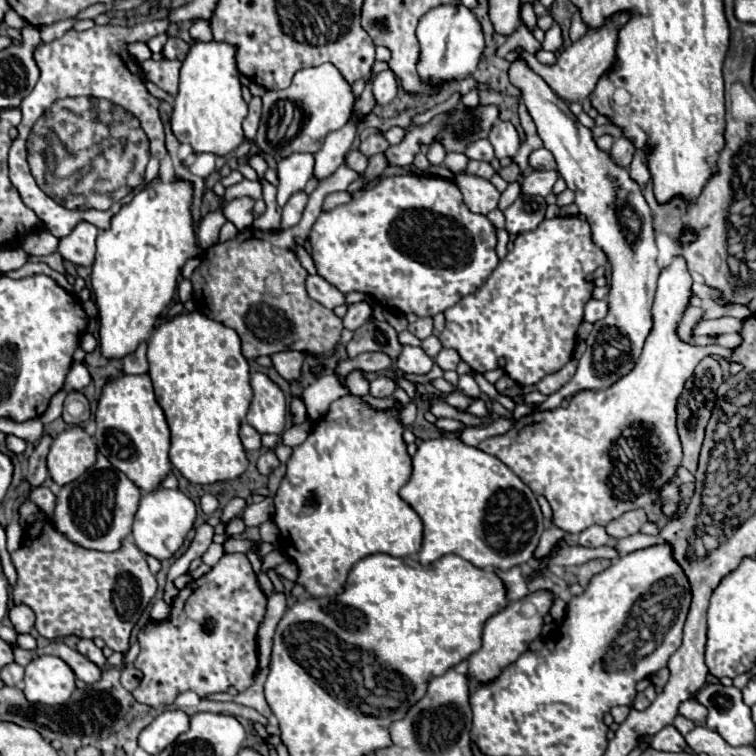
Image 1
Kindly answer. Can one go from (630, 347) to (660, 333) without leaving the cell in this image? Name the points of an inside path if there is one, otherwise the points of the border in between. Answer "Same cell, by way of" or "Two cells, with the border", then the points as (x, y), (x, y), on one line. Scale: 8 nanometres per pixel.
Two cells, with the border (614, 383), (621, 376), (629, 374), (635, 367), (639, 356), (641, 356), (646, 335), (649, 335), (650, 327), (652, 327), (651, 310), (655, 294)

